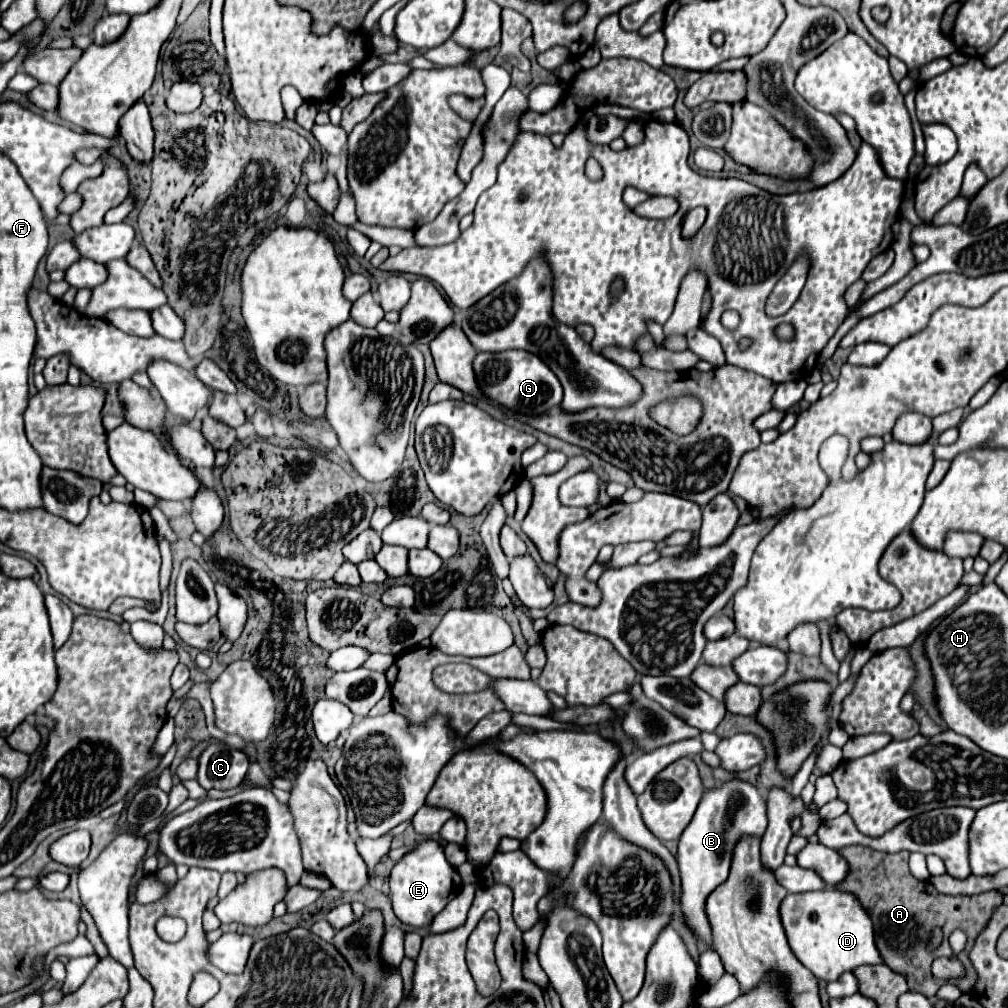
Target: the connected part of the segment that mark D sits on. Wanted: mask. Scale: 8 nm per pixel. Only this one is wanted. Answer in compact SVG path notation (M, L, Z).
M827 888L817 892L787 894L779 906L779 914L793 954L819 980L831 982L857 966L881 964L883 960L873 940L873 924L869 914L849 892Z

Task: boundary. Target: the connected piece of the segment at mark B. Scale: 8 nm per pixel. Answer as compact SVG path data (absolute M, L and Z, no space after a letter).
M731 780L713 792L705 792L703 800L679 838L679 872L681 872L681 914L685 924L691 924L691 932L697 940L703 940L709 948L713 948L713 934L709 928L709 920L705 916L705 900L713 888L723 884L729 874L731 854L741 836L763 836L767 828L765 816L765 798L747 782Z

